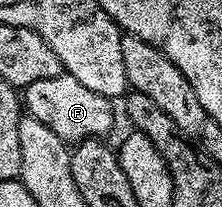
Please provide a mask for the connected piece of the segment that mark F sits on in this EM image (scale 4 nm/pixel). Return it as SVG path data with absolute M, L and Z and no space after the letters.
M66 72L52 76L50 80L36 80L29 84L22 91L21 102L30 117L41 120L45 128L57 132L57 136L68 144L78 144L86 138L102 139L115 122L115 114L111 111L112 99L85 88L77 76Z

